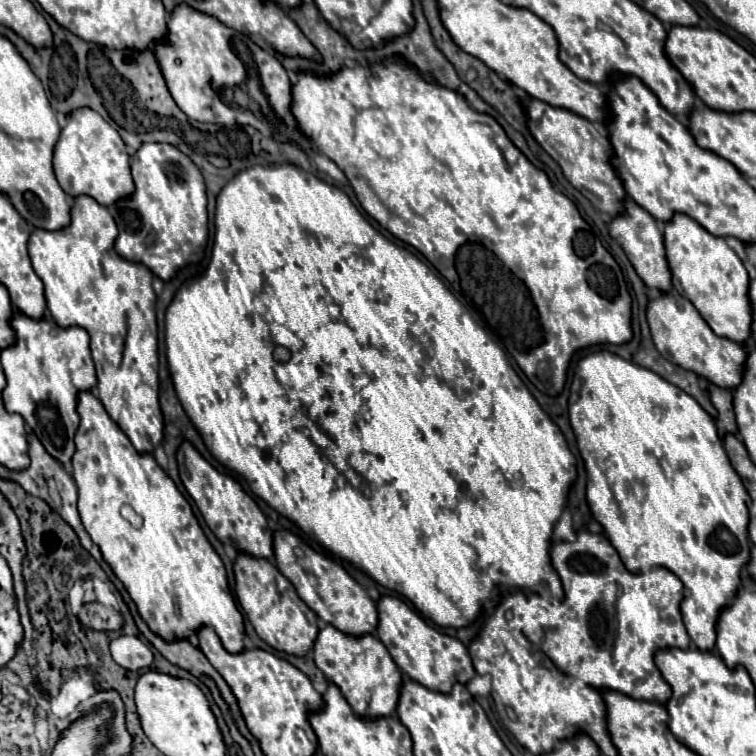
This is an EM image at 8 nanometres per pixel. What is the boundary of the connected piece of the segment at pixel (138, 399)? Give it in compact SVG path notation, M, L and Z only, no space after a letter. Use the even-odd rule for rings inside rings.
M78 195L72 203L70 209L70 225L58 229L58 231L46 231L46 229L34 229L30 233L28 239L28 253L34 265L36 275L42 279L44 283L44 293L46 293L46 305L50 309L52 319L62 325L62 327L70 327L70 325L78 325L82 329L88 331L90 335L90 349L92 349L92 359L96 363L96 379L98 379L98 399L102 401L104 409L108 411L108 415L116 421L116 425L128 435L128 439L132 441L132 445L140 451L140 453L152 453L156 445L162 443L162 413L160 413L160 405L158 405L158 339L156 339L156 293L152 289L152 271L142 265L142 263L134 263L128 259L122 259L116 251L114 251L114 239L118 235L118 227L110 215L110 211L100 205L98 201L94 201L88 195Z

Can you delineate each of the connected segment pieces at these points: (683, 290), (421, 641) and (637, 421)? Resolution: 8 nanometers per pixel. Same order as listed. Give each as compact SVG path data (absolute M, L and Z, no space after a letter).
M676 213L674 219L664 225L664 247L674 289L692 301L716 335L746 345L750 337L752 309L748 301L748 271L744 269L740 257L722 237L710 235L684 213Z
M384 595L376 603L378 607L378 627L376 637L386 645L394 663L402 669L406 677L426 685L428 689L448 693L454 683L470 681L476 671L472 667L470 653L462 641L456 637L448 637L434 627L430 627L412 607L408 607L402 599Z
M610 351L590 353L576 363L572 383L570 383L568 415L570 415L572 431L574 431L576 441L578 441L580 455L584 459L586 475L588 475L586 501L590 505L594 519L602 525L606 539L614 545L614 549L618 551L618 555L620 555L620 559L622 559L622 563L628 571L640 573L640 571L646 571L650 567L664 567L664 569L670 569L684 583L684 607L680 607L682 617L684 617L684 625L688 629L692 643L698 649L710 651L714 647L714 641L716 641L718 613L726 603L730 603L734 599L734 595L740 587L740 573L742 573L742 569L744 569L744 565L748 563L748 557L750 557L750 539L748 539L748 527L746 527L748 525L748 507L746 507L748 493L746 493L738 473L732 469L732 465L728 461L728 455L722 447L722 439L718 437L718 429L714 425L714 419L680 387L668 383L666 379L662 379L654 371L640 367L632 361L626 361L626 359L622 359L622 357L618 357Z

